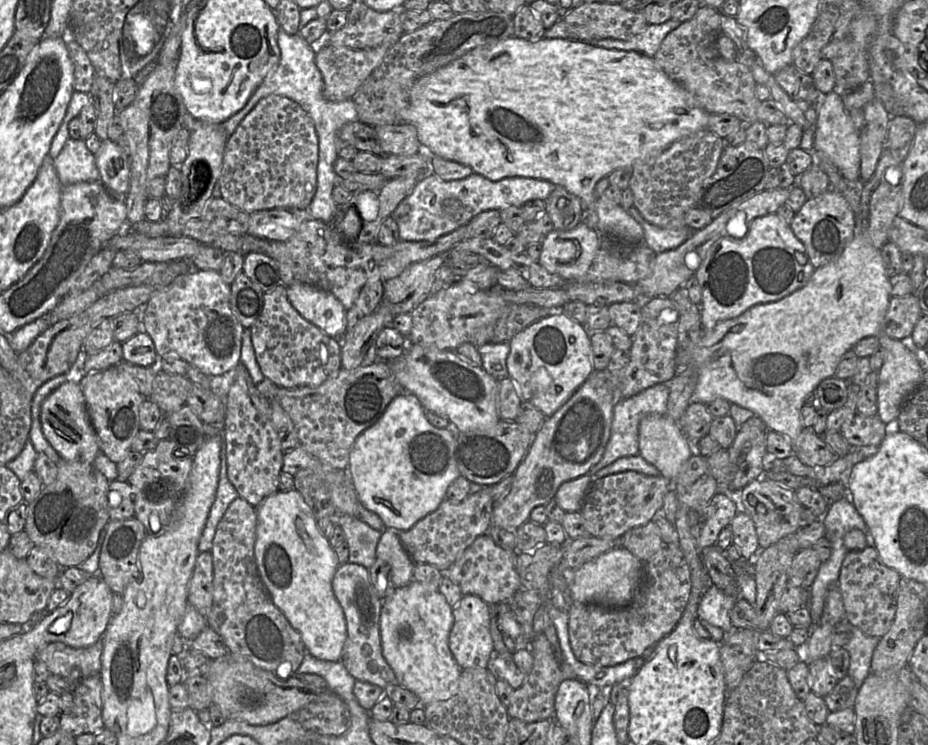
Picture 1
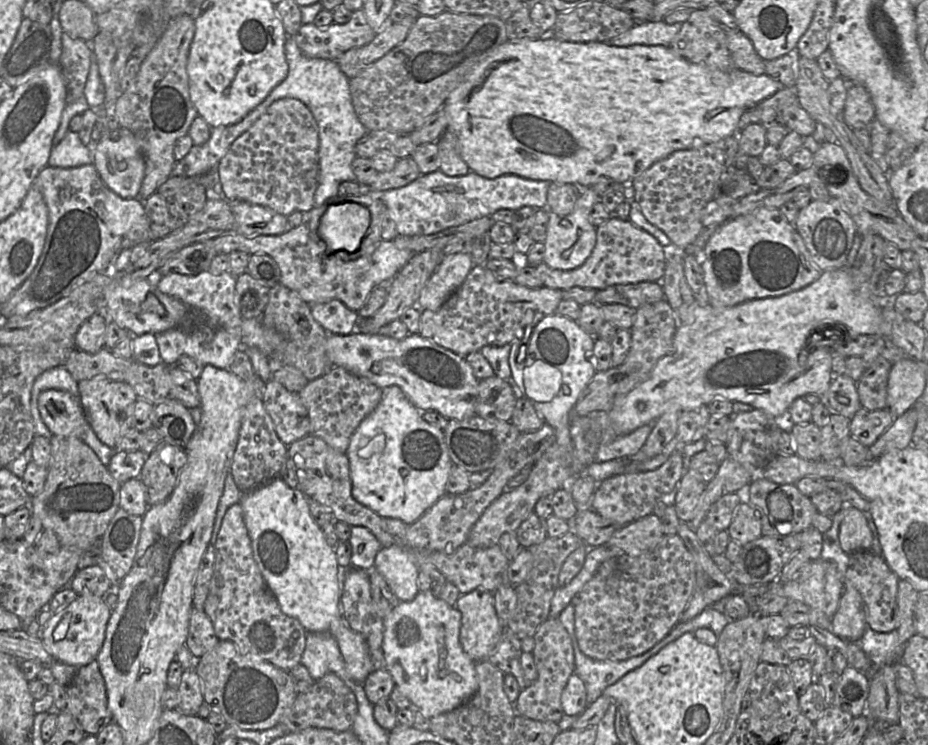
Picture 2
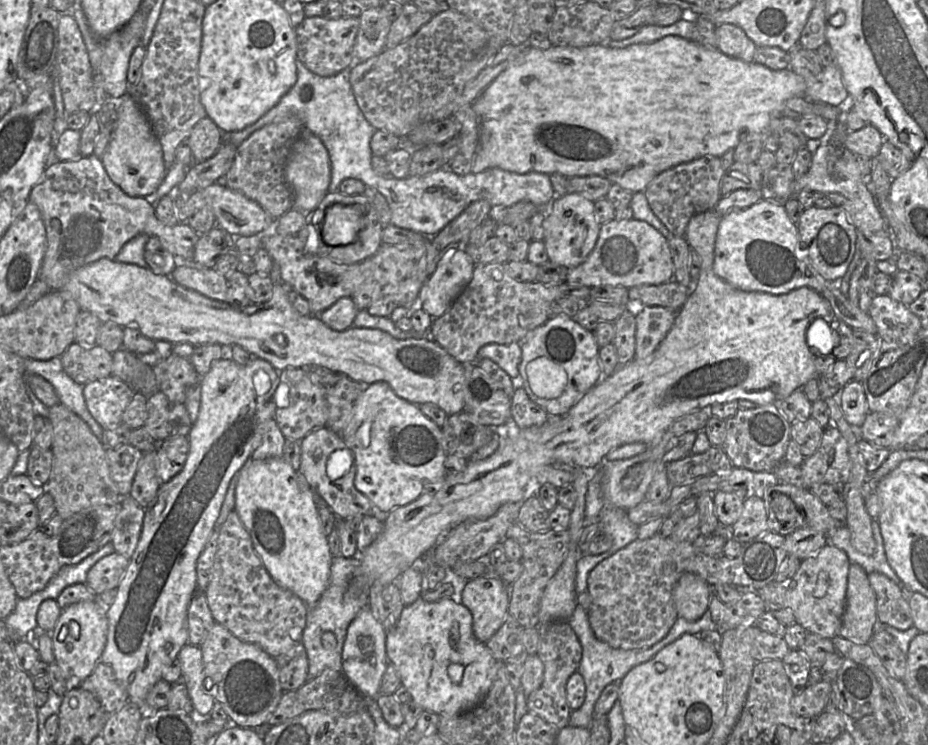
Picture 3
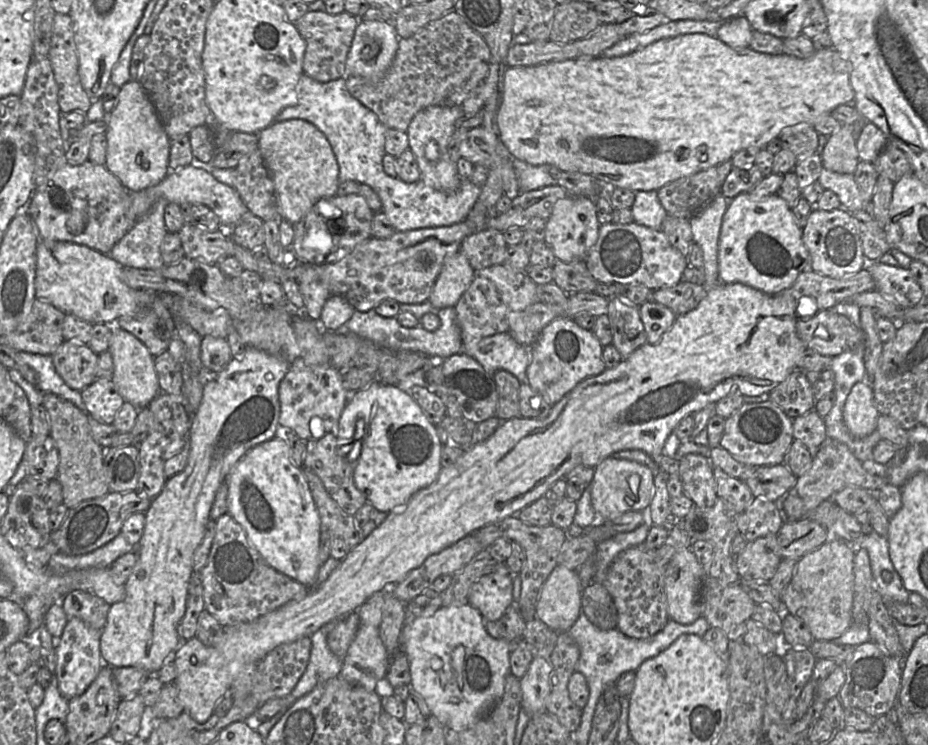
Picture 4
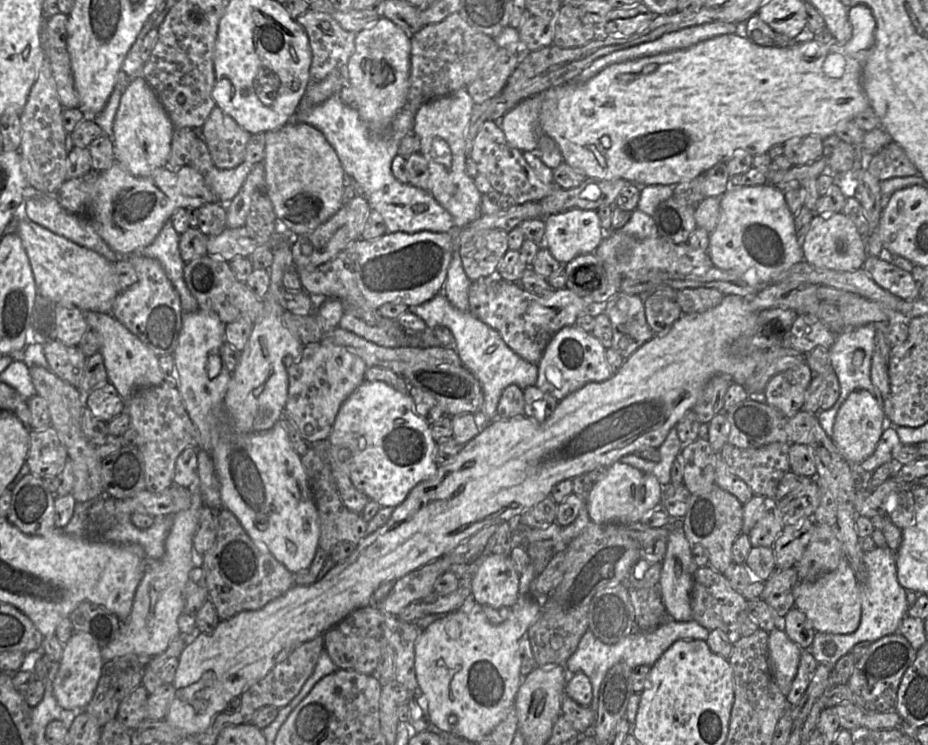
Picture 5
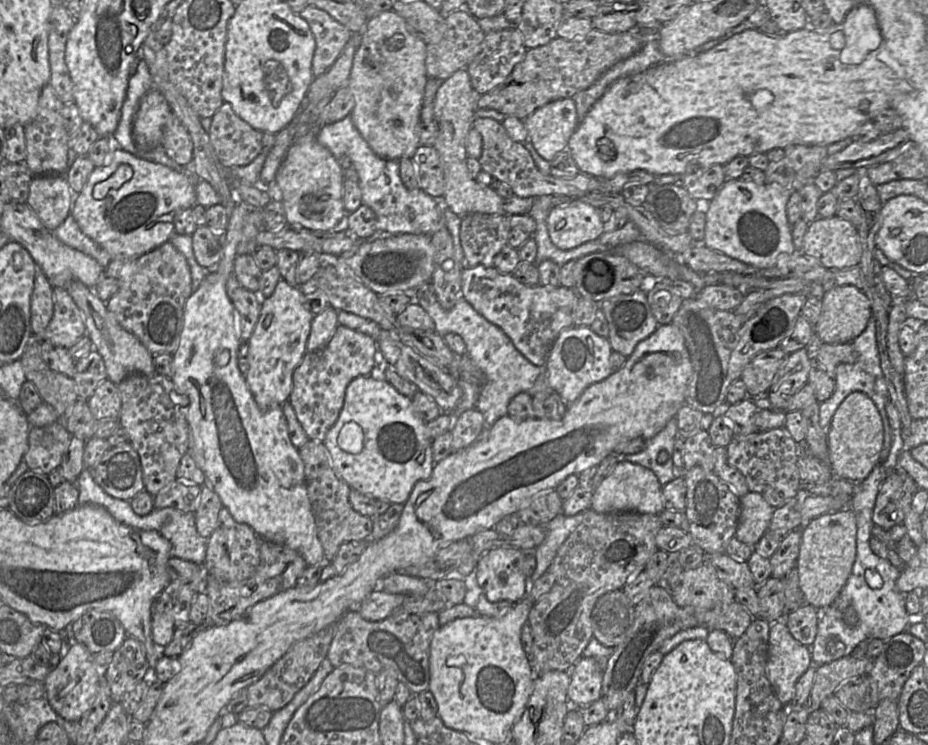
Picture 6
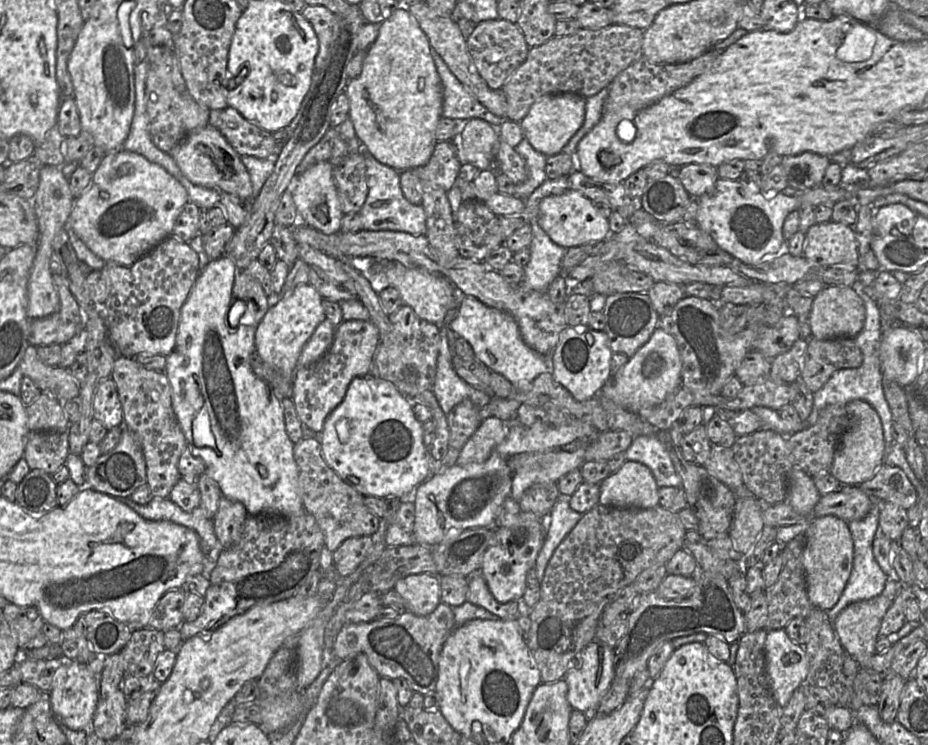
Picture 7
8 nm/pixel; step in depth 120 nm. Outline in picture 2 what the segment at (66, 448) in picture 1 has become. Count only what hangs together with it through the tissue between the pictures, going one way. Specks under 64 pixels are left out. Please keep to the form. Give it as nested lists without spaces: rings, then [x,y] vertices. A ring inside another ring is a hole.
[[[48,389],[40,393],[38,408],[52,435],[82,438],[87,419],[80,398],[64,390]]]

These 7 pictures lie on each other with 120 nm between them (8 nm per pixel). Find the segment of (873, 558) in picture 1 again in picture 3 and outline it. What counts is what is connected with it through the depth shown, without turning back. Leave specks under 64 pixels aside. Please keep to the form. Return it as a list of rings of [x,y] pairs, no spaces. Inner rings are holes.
[[[880,572],[868,574],[868,579],[876,596],[878,621],[898,630],[912,627],[908,595],[902,587]]]

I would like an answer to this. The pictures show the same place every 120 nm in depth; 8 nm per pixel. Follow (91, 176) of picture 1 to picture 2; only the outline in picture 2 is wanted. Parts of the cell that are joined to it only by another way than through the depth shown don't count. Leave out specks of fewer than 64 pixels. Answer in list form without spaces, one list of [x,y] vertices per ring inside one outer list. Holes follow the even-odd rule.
[[[70,130],[52,147],[48,160],[49,166],[60,168],[74,168],[92,163],[92,150],[82,143],[78,133]]]

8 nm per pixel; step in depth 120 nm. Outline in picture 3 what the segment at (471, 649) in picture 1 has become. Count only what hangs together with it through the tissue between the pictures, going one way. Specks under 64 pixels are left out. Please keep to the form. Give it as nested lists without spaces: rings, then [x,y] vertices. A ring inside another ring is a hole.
[[[494,573],[463,583],[458,600],[472,614],[472,629],[478,641],[486,643],[503,625],[509,599],[510,585]]]

